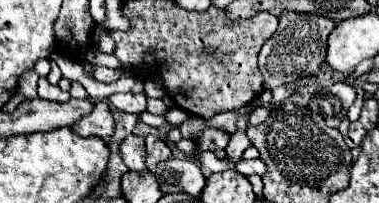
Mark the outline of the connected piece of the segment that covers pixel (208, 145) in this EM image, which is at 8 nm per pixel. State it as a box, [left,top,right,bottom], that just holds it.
[196,127,230,157]

